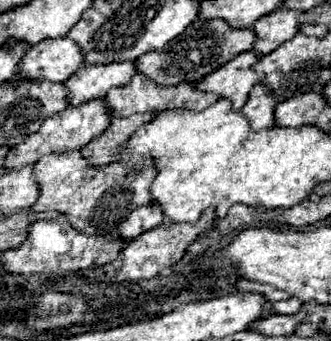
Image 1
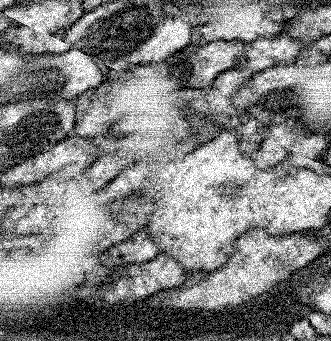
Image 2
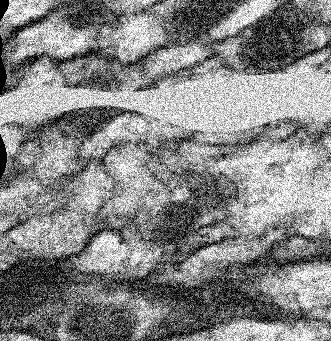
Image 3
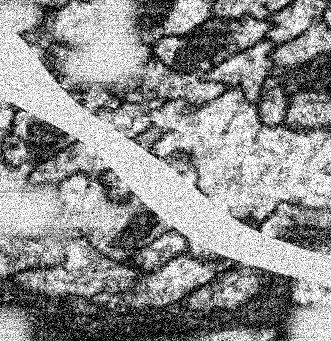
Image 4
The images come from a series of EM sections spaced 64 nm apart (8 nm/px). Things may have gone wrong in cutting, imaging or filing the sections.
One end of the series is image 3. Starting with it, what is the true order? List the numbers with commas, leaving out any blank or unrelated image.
3, 1, 4, 2

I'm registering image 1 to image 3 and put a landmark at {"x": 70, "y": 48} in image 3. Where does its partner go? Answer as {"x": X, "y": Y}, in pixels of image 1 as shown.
{"x": 0, "y": 76}

